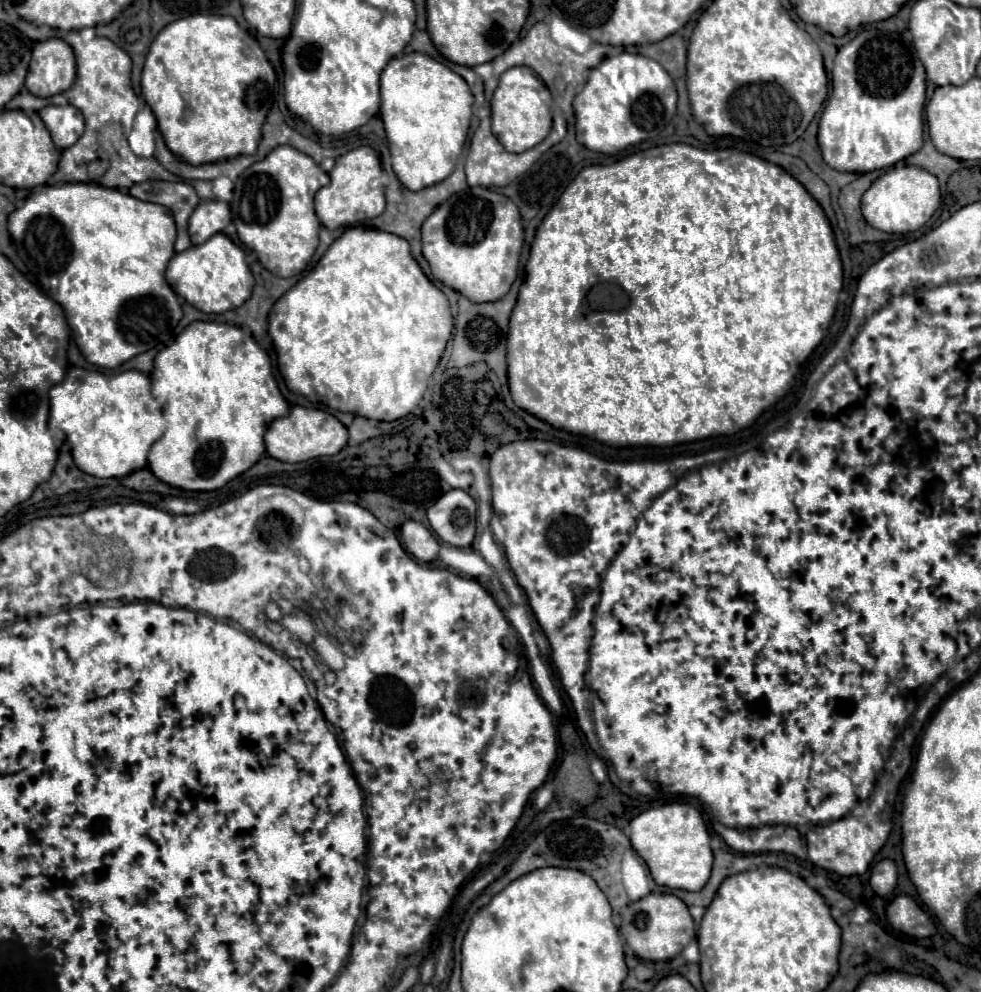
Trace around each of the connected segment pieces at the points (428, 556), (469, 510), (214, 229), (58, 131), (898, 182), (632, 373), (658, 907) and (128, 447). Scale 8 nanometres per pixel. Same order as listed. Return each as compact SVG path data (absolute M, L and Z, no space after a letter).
M405 521L401 525L401 537L405 543L405 549L415 555L419 561L433 561L439 553L437 539L425 529L425 525L417 521Z
M451 489L429 507L431 529L449 545L469 547L475 537L475 501L463 489Z
M201 201L189 219L189 235L193 245L205 243L211 235L223 231L229 223L231 211L225 201Z
M73 105L43 107L39 111L39 117L47 125L47 129L53 137L53 143L59 149L71 147L83 135L85 119L83 119L81 111L77 111L77 107L73 107Z
M895 165L885 175L881 175L865 191L861 201L861 211L865 221L885 233L909 233L923 227L941 203L939 181L935 175L913 165Z
M669 143L633 153L611 165L585 167L545 215L531 245L525 281L507 335L511 397L517 407L557 429L587 435L613 447L667 447L733 435L753 425L763 411L791 391L801 363L821 343L833 319L841 287L841 259L823 207L779 165L737 149L697 149L685 143Z
M649 893L647 897L623 907L621 917L621 935L625 937L625 943L637 957L647 961L673 959L695 937L695 923L687 905L671 893Z
M71 367L71 369L67 371L65 379L63 379L61 383L57 383L57 385L49 391L49 403L51 403L49 427L65 433L65 437L67 437L67 441L69 441L69 445L71 445L71 455L73 455L75 465L77 465L81 471L85 471L85 473L89 473L89 475L93 475L93 477L101 477L101 479L105 479L105 477L125 477L125 475L129 475L129 473L133 473L133 471L137 471L137 469L147 467L149 447L165 433L165 417L161 415L159 403L157 403L157 401L153 399L153 395L151 395L151 379L149 379L149 375L145 375L145 373L141 373L141 371L135 371L135 369L131 369L131 371L121 371L121 373L101 373L101 371Z

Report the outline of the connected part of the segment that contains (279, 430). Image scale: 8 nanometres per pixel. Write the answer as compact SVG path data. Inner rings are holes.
M293 407L289 415L275 419L265 433L265 447L267 453L279 461L287 463L301 463L321 455L335 455L347 445L347 427L335 419L331 413L323 409L309 409L309 407Z

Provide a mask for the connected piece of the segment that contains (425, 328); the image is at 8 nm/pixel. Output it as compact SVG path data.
M349 227L329 249L327 253L319 259L319 263L315 265L313 271L309 271L299 283L295 283L271 309L269 313L269 335L273 339L275 351L277 351L277 363L279 363L279 371L285 379L285 385L291 393L303 395L307 397L311 403L333 409L333 411L345 411L345 413L355 413L367 419L375 419L375 421L395 421L401 419L405 415L409 415L417 403L421 401L425 389L427 389L427 381L433 375L445 345L451 337L451 329L453 329L453 317L449 311L449 301L445 297L443 291L439 291L421 271L421 267L417 265L417 261L413 259L411 251L409 251L409 243L393 233L381 231L381 229L373 229L373 227Z

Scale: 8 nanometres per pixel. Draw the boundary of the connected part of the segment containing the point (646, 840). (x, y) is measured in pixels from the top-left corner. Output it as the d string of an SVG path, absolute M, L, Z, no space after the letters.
M667 803L647 809L631 821L631 845L647 861L657 885L701 891L713 869L713 851L701 813L687 803Z

